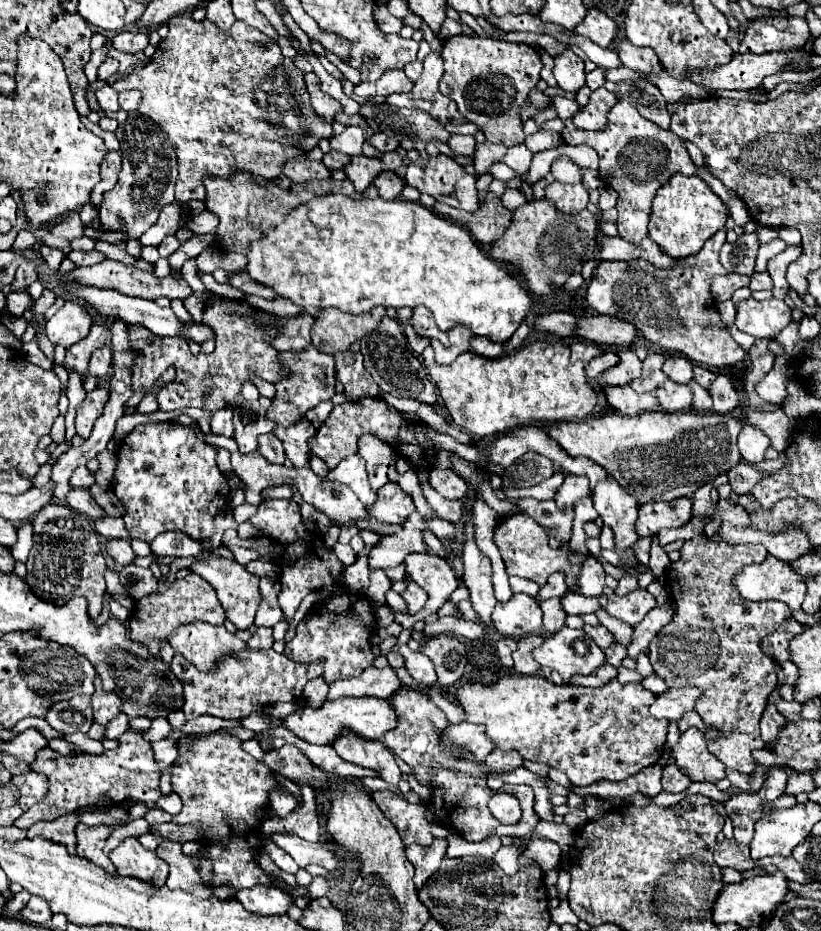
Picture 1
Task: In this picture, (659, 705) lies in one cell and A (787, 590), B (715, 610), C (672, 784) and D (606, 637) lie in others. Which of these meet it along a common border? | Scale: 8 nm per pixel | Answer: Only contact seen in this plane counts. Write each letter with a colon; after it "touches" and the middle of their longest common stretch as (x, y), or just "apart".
A: apart
B: touches (691, 686)
C: apart
D: apart

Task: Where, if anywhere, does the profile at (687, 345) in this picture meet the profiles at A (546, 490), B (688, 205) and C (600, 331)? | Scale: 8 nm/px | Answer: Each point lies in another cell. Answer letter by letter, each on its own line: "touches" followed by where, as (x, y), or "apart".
A: apart
B: touches (702, 246)
C: touches (623, 320)

